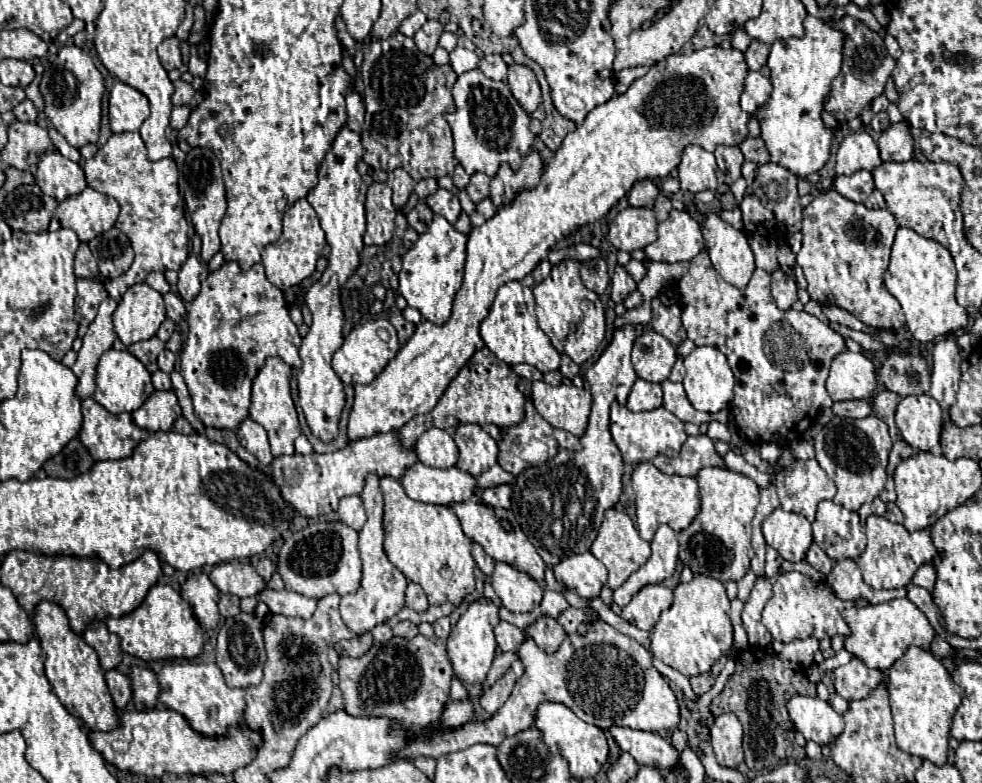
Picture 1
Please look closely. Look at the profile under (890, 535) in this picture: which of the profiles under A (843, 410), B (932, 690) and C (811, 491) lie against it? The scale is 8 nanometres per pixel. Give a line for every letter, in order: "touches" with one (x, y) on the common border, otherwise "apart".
A: apart
B: apart
C: apart

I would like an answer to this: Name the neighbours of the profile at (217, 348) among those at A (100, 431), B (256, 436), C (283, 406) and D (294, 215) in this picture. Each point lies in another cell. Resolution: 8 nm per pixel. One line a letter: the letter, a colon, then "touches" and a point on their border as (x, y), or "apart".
A: apart
B: touches (240, 422)
C: touches (256, 373)
D: touches (269, 280)

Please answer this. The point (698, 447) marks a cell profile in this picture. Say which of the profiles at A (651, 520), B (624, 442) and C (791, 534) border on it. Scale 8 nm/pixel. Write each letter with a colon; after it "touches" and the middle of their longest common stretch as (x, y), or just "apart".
A: touches (670, 474)
B: touches (671, 456)
C: apart

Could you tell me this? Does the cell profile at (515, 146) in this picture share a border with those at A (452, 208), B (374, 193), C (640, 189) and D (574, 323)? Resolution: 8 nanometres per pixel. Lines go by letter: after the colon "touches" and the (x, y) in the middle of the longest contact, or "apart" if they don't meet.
A: apart
B: apart
C: apart
D: apart

